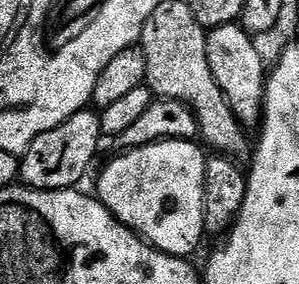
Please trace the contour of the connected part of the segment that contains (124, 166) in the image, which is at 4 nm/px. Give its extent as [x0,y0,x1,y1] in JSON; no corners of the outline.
[96,141,207,258]

